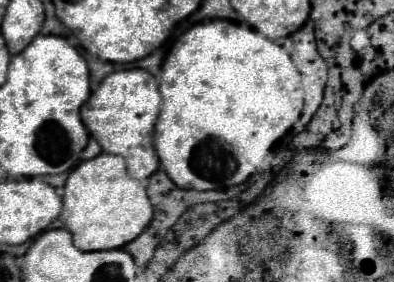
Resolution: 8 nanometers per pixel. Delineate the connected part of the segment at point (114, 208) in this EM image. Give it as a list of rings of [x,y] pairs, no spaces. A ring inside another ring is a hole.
[[[99,153],[79,163],[67,177],[63,187],[65,229],[73,235],[73,243],[83,251],[113,249],[133,241],[151,221],[153,207],[139,179],[129,177],[125,159],[115,153]]]

